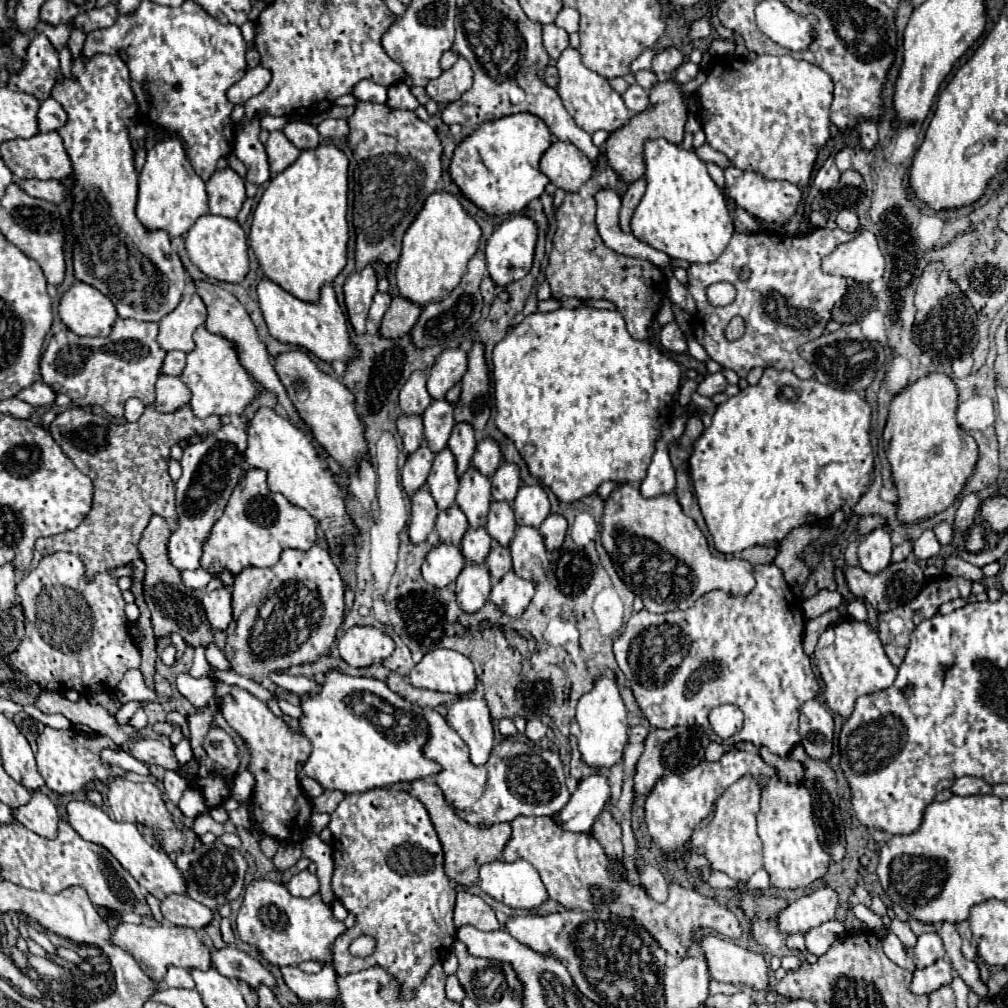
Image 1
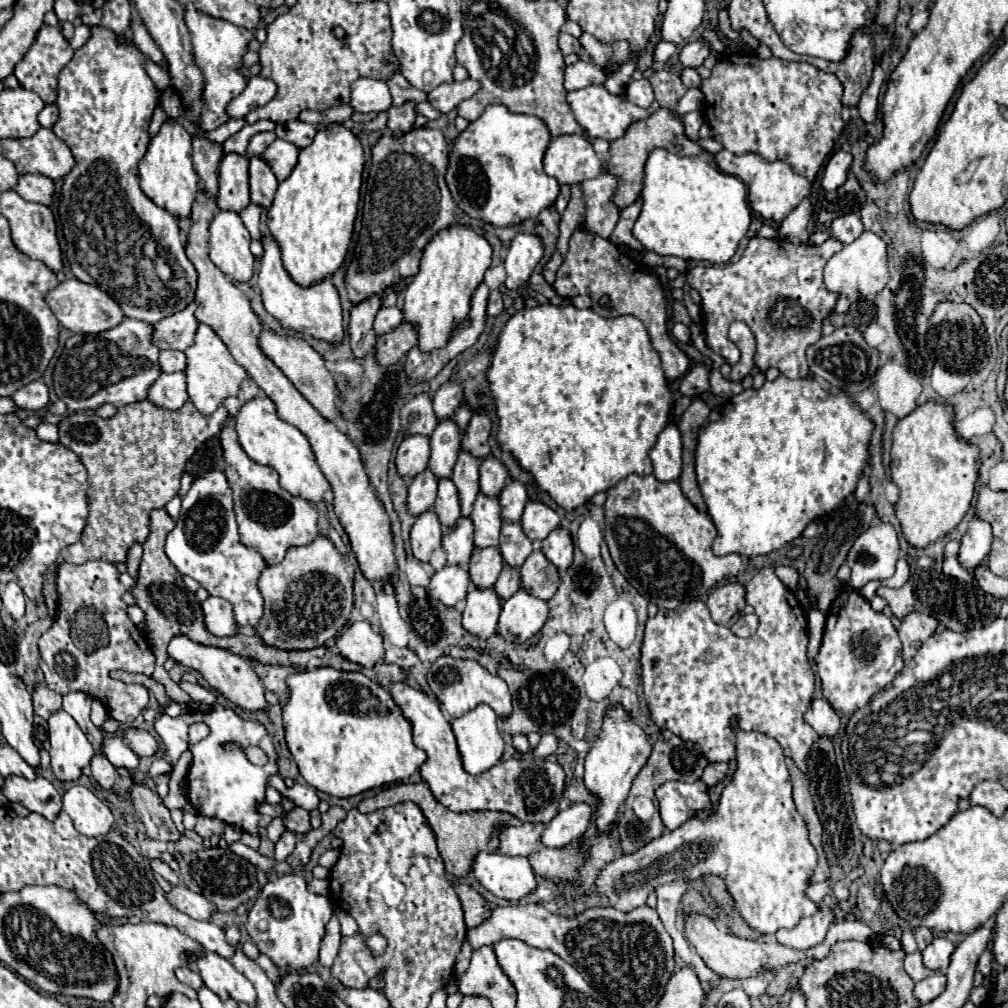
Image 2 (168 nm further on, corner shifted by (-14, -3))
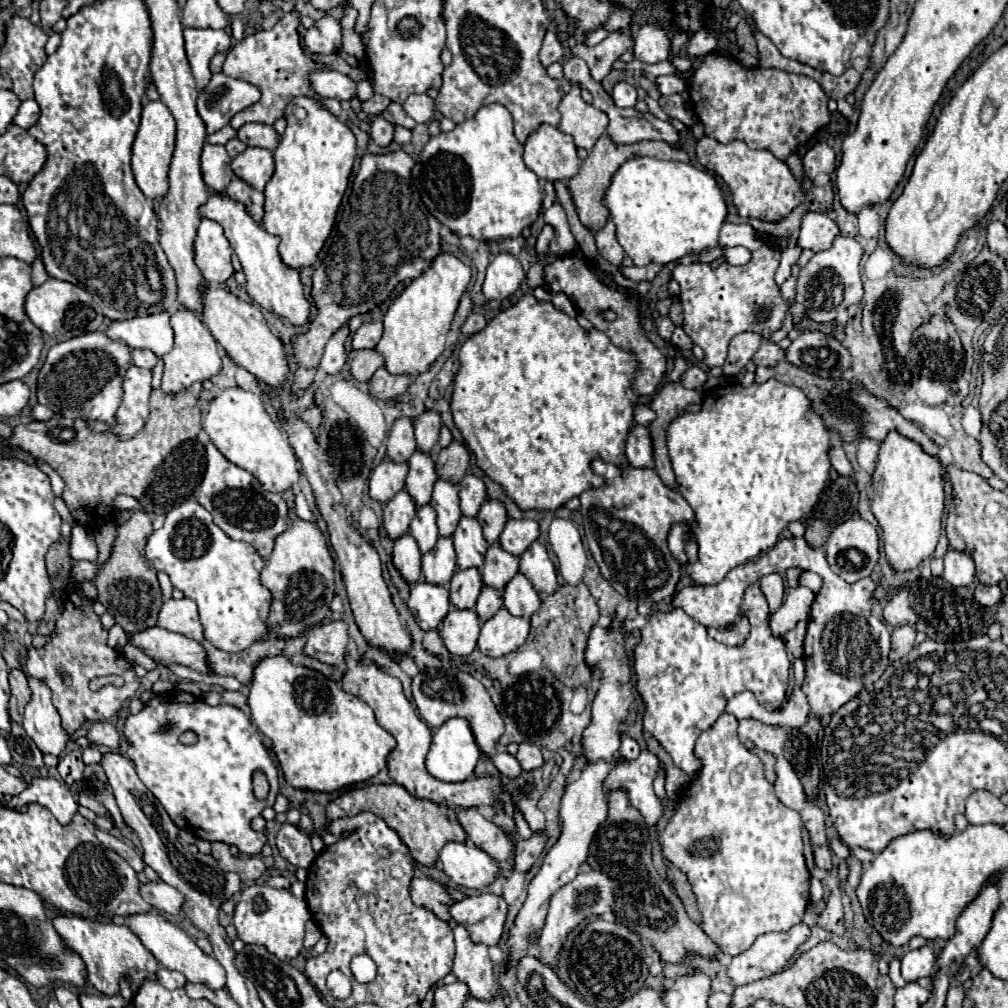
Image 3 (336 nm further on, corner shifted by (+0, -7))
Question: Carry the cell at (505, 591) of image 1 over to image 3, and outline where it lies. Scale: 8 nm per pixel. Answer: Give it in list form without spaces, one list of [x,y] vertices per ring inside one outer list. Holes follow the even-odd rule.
[[[500,608],[490,620],[482,624],[478,648],[486,656],[506,656],[516,652],[528,638],[530,618],[512,616],[506,608]]]

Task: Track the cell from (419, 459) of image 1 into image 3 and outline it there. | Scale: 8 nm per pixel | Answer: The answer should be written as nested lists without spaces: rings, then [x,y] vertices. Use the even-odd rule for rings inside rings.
[[[402,490],[398,492],[384,508],[384,528],[390,534],[390,538],[400,538],[402,534],[408,532],[410,520],[414,518],[416,512],[416,504],[412,500],[412,496]]]

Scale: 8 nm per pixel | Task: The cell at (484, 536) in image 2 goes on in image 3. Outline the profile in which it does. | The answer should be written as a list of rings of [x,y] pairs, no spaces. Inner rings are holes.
[[[462,516],[452,540],[454,540],[456,556],[458,556],[458,568],[472,568],[472,566],[482,568],[488,542],[486,542],[486,538],[482,534],[482,526],[476,518]]]

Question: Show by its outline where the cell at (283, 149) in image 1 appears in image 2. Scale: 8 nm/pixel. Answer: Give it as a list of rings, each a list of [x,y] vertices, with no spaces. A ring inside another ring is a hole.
[[[274,140],[274,142],[260,154],[260,158],[264,158],[264,160],[270,164],[274,176],[282,182],[282,180],[292,172],[292,168],[296,166],[298,152],[300,152],[300,150],[298,150],[294,144],[286,142],[286,140]]]

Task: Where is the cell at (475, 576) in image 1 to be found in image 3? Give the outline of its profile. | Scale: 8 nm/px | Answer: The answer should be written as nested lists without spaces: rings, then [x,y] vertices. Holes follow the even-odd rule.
[[[450,608],[440,626],[440,636],[452,654],[468,656],[476,648],[480,634],[480,618],[476,610]]]

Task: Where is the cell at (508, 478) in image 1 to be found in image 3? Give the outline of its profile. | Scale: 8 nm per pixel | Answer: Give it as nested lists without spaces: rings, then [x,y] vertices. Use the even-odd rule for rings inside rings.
[[[488,498],[482,504],[482,508],[478,512],[478,522],[482,524],[484,538],[488,540],[488,544],[498,542],[498,536],[500,536],[504,524],[506,524],[506,520],[508,520],[508,514],[506,514],[506,508],[500,500]]]

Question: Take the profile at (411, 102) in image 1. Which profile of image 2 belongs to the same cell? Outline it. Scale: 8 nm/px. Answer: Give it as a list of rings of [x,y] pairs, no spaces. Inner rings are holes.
[[[406,102],[404,106],[392,106],[388,110],[388,130],[394,134],[406,134],[412,130],[416,112],[414,112],[414,102]]]

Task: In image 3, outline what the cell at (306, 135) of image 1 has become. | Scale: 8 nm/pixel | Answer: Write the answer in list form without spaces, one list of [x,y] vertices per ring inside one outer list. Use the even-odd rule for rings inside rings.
[[[246,124],[238,130],[238,138],[248,146],[258,146],[266,150],[276,150],[280,142],[280,134],[274,130],[274,126],[268,124]]]

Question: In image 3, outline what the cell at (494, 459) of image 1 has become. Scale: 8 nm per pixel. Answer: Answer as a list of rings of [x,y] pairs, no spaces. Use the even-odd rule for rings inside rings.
[[[466,474],[460,484],[458,484],[458,492],[460,492],[460,510],[464,516],[476,516],[482,502],[486,500],[486,486],[484,480],[474,476],[474,474]]]

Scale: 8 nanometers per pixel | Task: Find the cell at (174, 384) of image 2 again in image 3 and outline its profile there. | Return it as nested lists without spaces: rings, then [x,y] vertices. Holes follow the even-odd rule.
[[[132,364],[130,372],[126,372],[124,398],[116,412],[114,432],[120,438],[130,438],[144,426],[148,416],[150,392],[152,392],[152,370],[144,370]]]

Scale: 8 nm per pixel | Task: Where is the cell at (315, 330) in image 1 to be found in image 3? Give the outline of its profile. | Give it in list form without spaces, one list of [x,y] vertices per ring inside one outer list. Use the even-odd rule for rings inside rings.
[[[210,192],[208,202],[200,208],[204,218],[210,218],[218,224],[222,224],[226,238],[230,240],[236,256],[240,258],[242,270],[246,274],[246,292],[248,296],[274,316],[280,316],[288,320],[294,326],[304,326],[310,320],[310,300],[304,294],[304,286],[300,282],[300,272],[294,268],[286,268],[278,256],[278,236],[268,234],[260,224],[256,224],[246,210],[232,202],[224,194]]]

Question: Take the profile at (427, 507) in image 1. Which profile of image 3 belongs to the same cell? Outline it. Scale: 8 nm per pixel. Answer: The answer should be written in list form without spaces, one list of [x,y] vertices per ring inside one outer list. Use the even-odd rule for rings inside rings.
[[[406,532],[404,536],[400,536],[396,540],[394,552],[392,552],[392,562],[408,582],[414,584],[422,578],[422,552],[420,552],[414,536],[410,536],[410,532]]]

